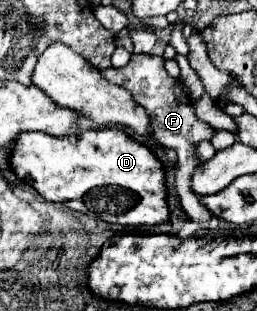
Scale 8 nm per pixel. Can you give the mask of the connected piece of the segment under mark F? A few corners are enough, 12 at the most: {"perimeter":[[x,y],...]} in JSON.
{"perimeter":[[132,54],[102,72],[148,110],[154,138],[192,176],[198,144],[216,130],[164,70],[164,58]]}

